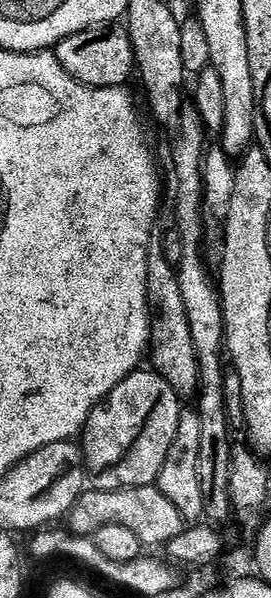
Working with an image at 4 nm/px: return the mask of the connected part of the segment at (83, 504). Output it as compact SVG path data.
M157 486L152 487L128 487L118 491L95 491L86 489L71 512L73 519L72 534L92 537L103 525L118 523L123 529L131 529L135 537L139 537L142 548L164 548L179 533L184 531L187 524L185 518L163 497L163 493Z

